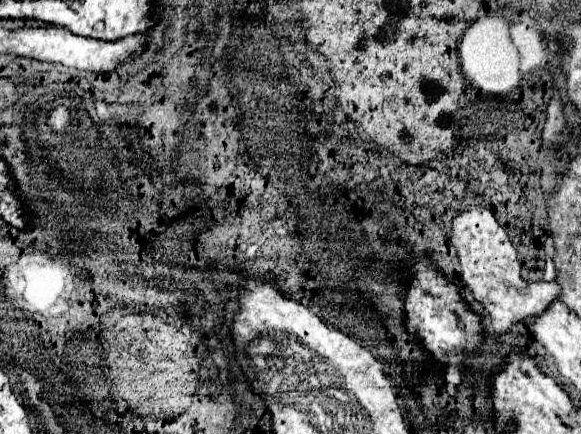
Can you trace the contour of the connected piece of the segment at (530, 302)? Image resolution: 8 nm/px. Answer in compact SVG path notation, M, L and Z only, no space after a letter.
M471 205L465 211L457 213L453 219L451 241L459 255L461 279L471 289L473 299L483 303L487 309L495 337L509 333L517 321L541 315L549 303L561 297L561 287L557 287L556 281L526 282L521 279L521 263L517 261L517 251L511 245L505 229L497 223L491 209Z

